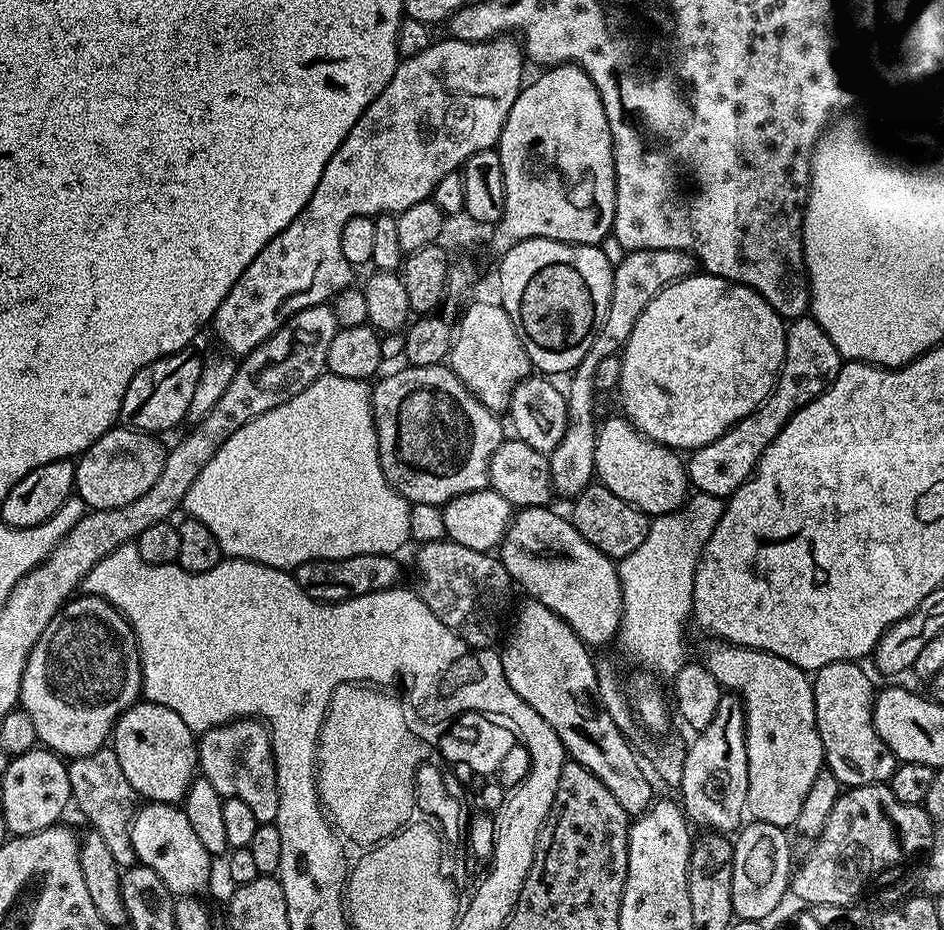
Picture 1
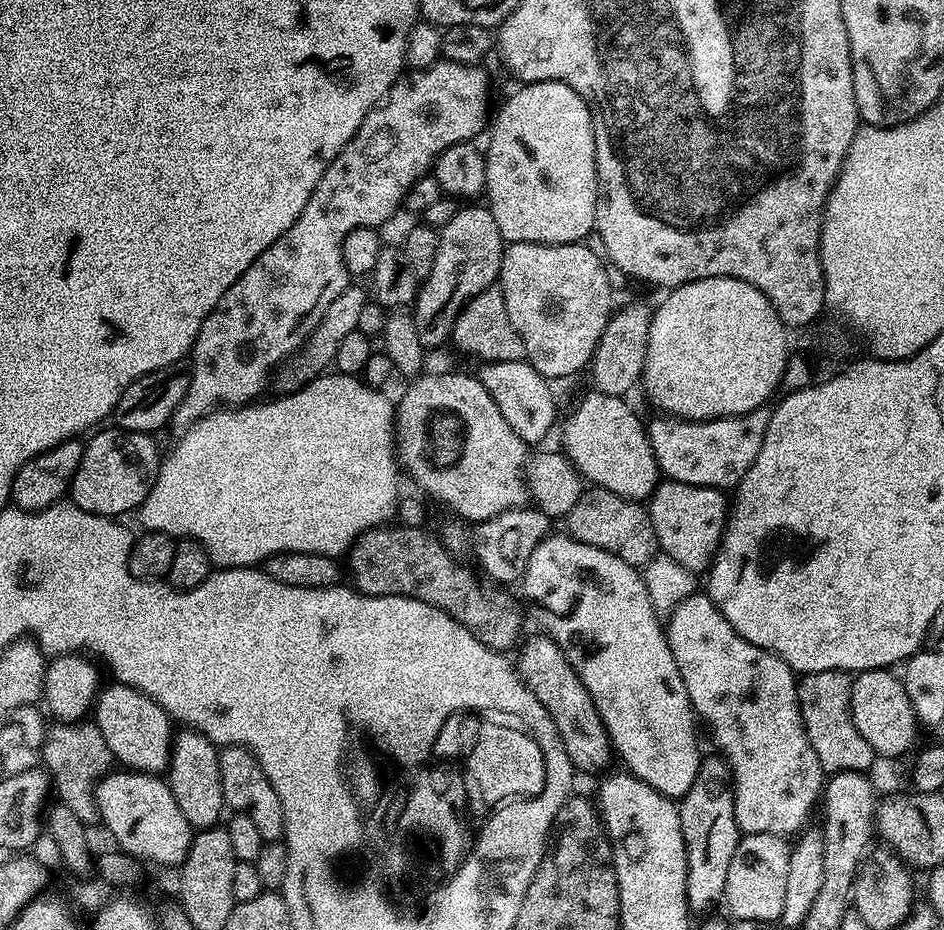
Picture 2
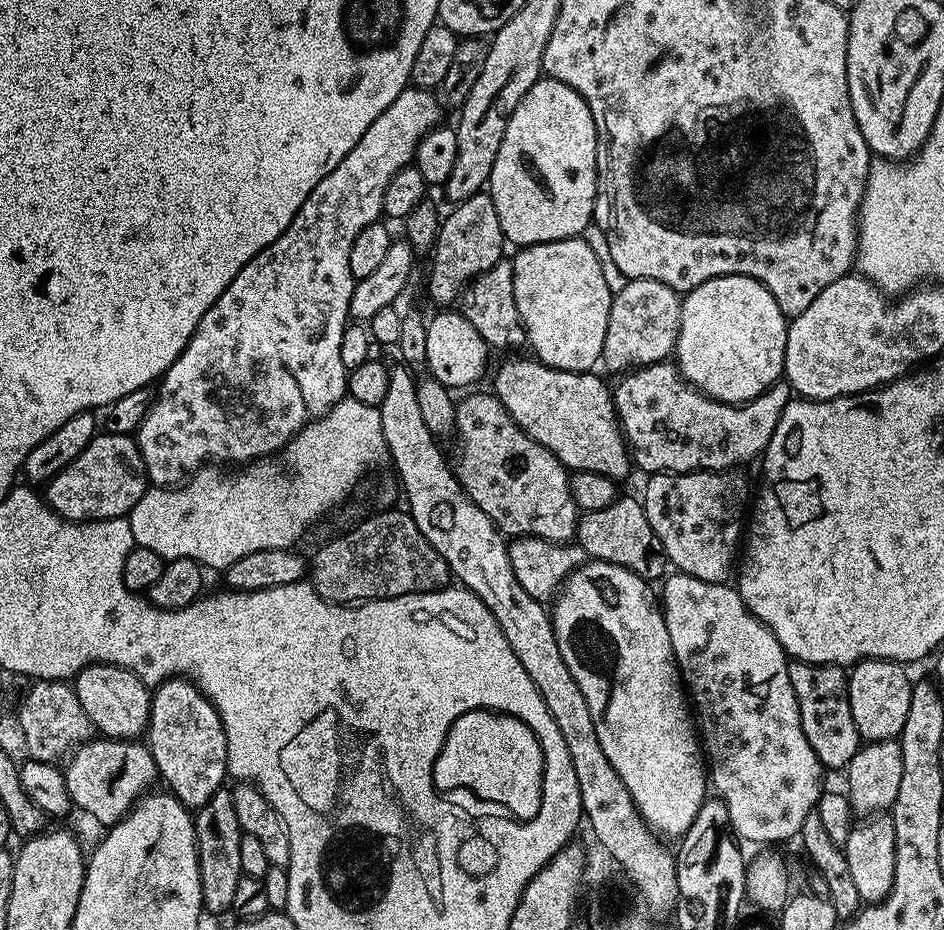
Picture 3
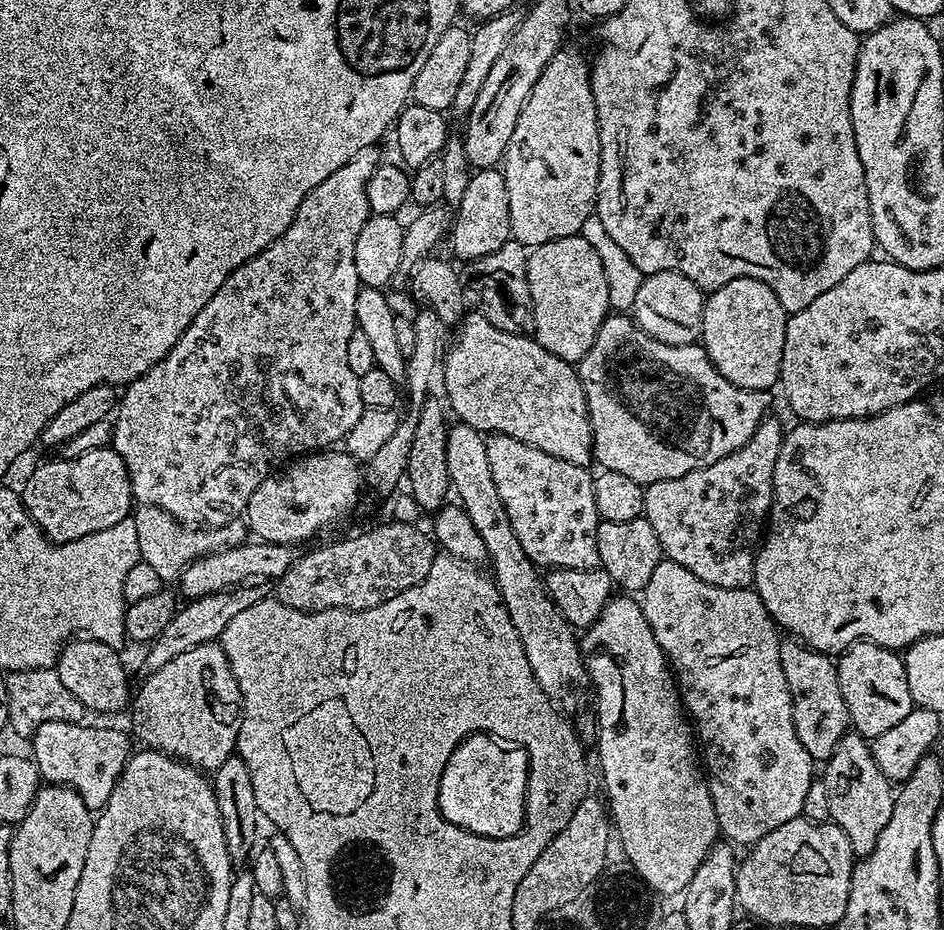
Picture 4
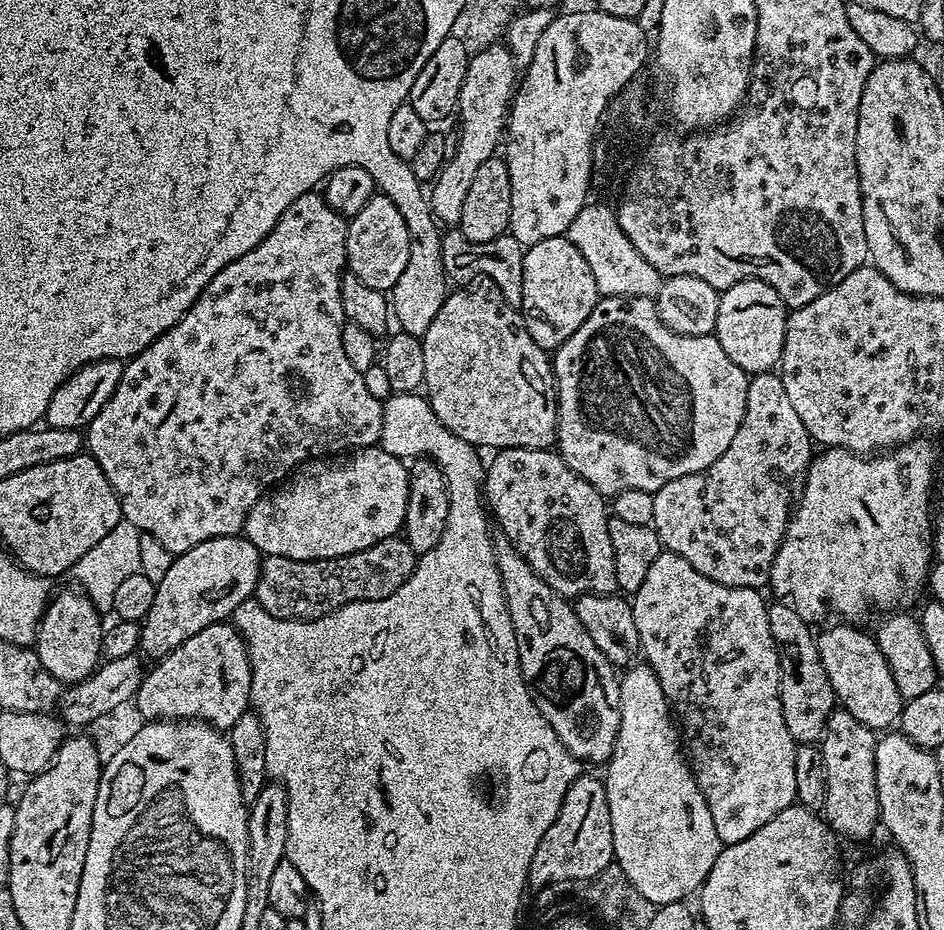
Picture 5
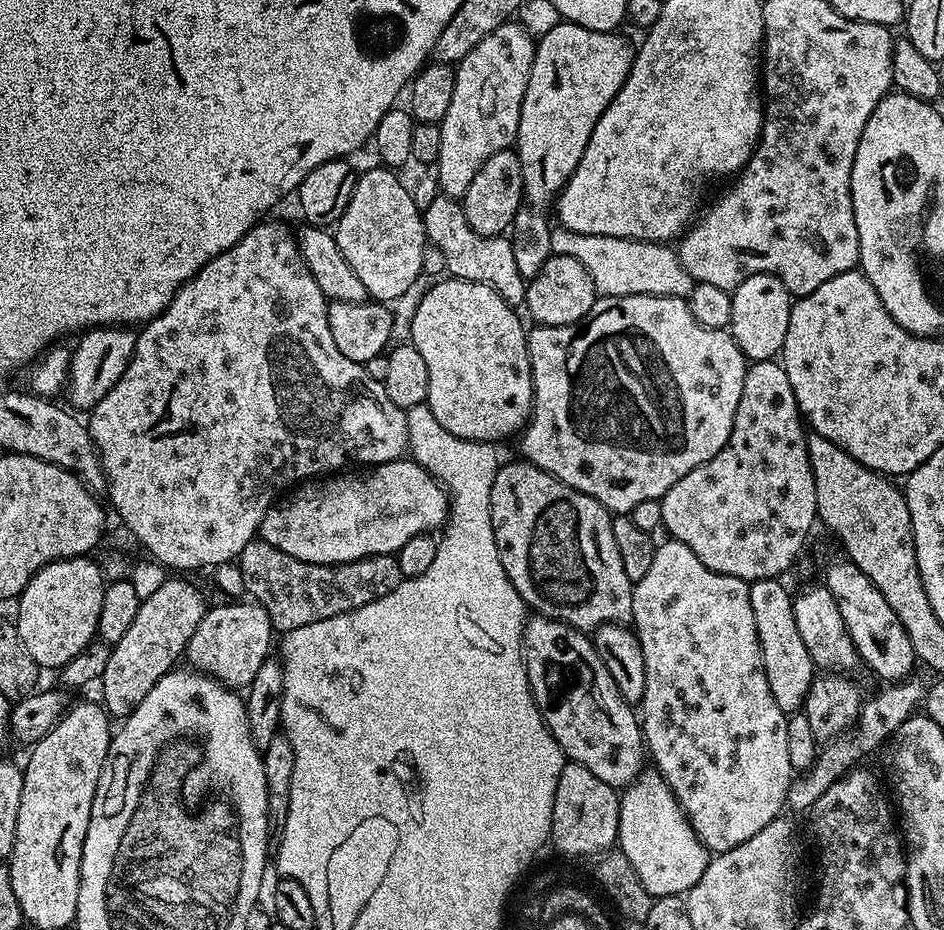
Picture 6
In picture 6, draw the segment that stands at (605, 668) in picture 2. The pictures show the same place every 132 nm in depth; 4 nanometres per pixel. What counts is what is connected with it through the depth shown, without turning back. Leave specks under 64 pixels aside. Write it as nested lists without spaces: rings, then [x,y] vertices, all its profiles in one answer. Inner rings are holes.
[[[645,770],[619,793],[618,850],[630,858],[634,874],[654,898],[683,897],[702,878],[710,859],[708,848],[694,834],[670,786],[655,770]]]

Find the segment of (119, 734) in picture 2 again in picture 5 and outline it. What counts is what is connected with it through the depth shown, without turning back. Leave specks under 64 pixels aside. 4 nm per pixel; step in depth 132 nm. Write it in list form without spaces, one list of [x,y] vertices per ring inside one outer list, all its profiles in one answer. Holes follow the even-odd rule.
[[[83,591],[60,592],[51,597],[44,616],[40,620],[40,628],[36,631],[35,649],[38,658],[42,658],[42,666],[54,674],[61,685],[67,686],[85,680],[91,672],[96,671],[102,663],[104,650],[105,621],[99,608],[92,605],[89,596]]]

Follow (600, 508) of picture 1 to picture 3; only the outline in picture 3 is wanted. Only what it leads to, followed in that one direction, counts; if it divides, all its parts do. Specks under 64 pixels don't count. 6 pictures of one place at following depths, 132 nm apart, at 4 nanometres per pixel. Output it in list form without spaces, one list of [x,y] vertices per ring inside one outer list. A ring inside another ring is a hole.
[[[621,495],[610,506],[583,513],[576,521],[574,540],[584,551],[585,557],[622,566],[649,582],[659,581],[665,575],[664,568],[669,567],[662,542],[658,542],[658,534],[654,534],[646,519],[643,503],[637,497],[635,500],[632,496]]]

